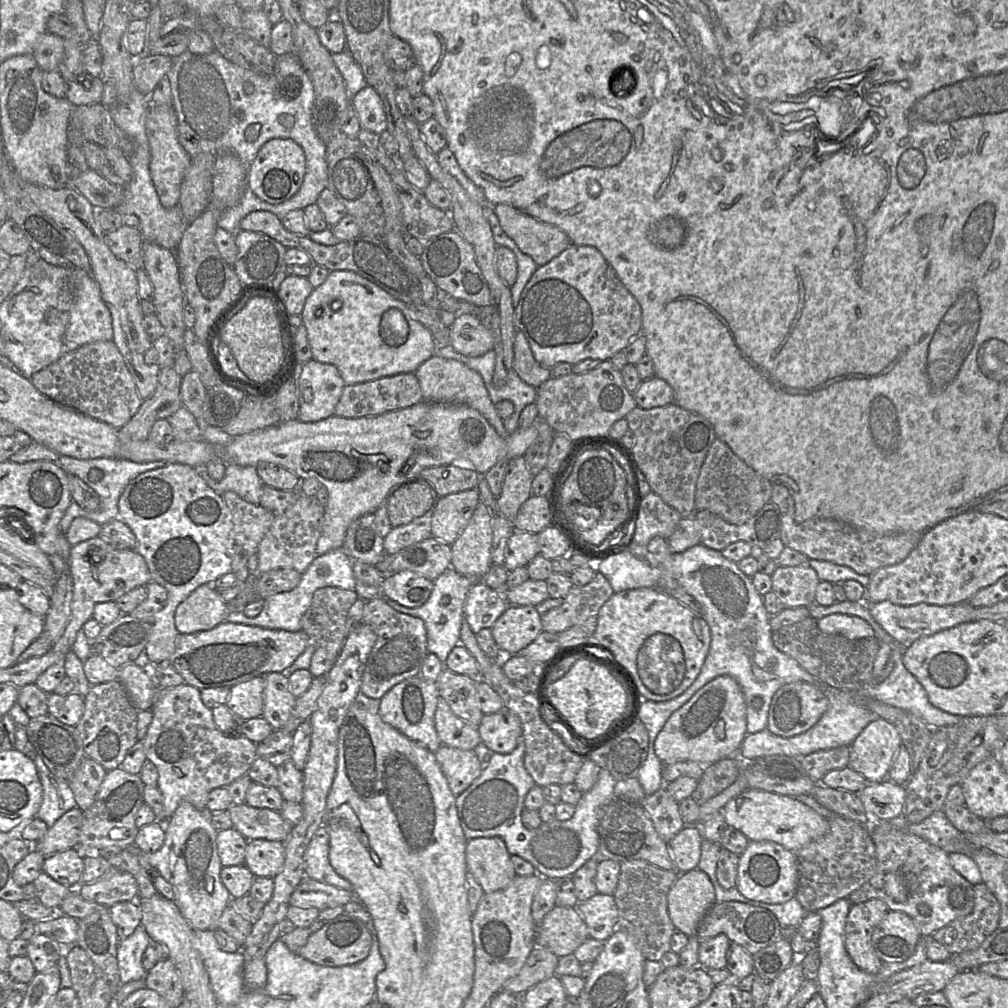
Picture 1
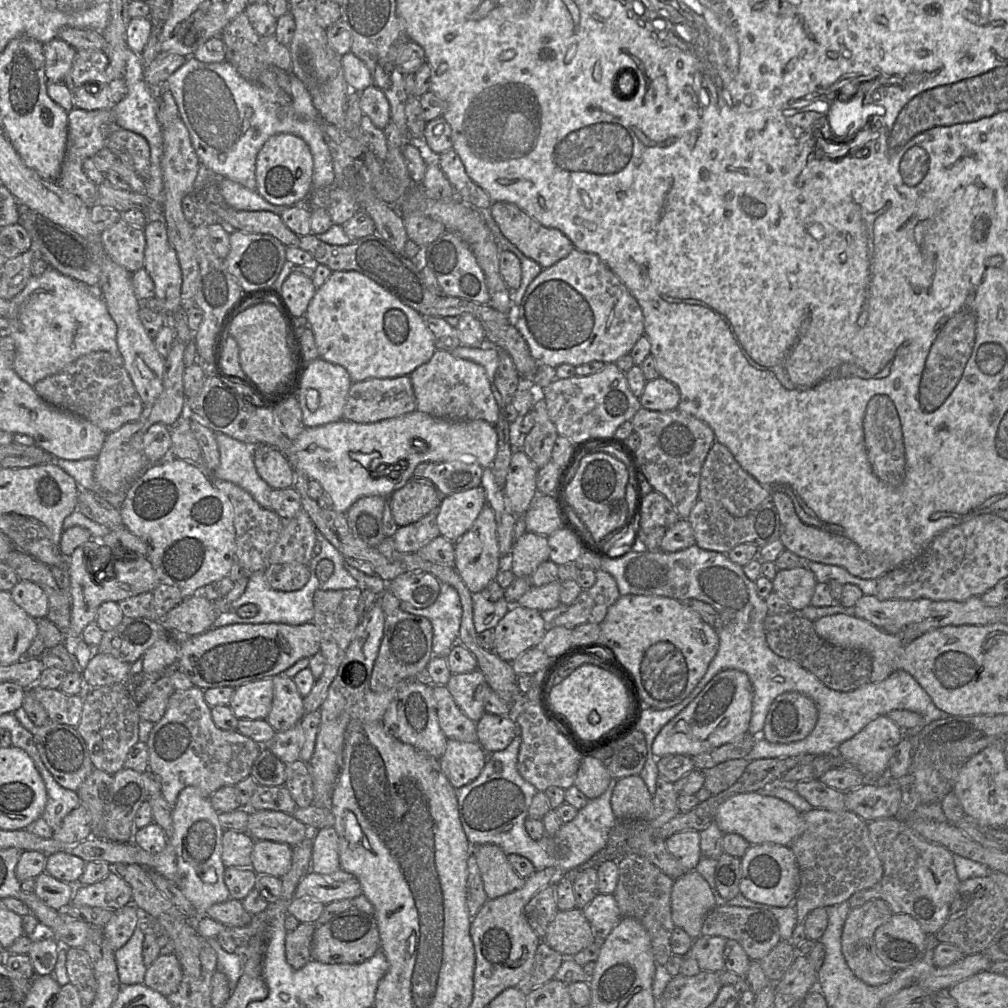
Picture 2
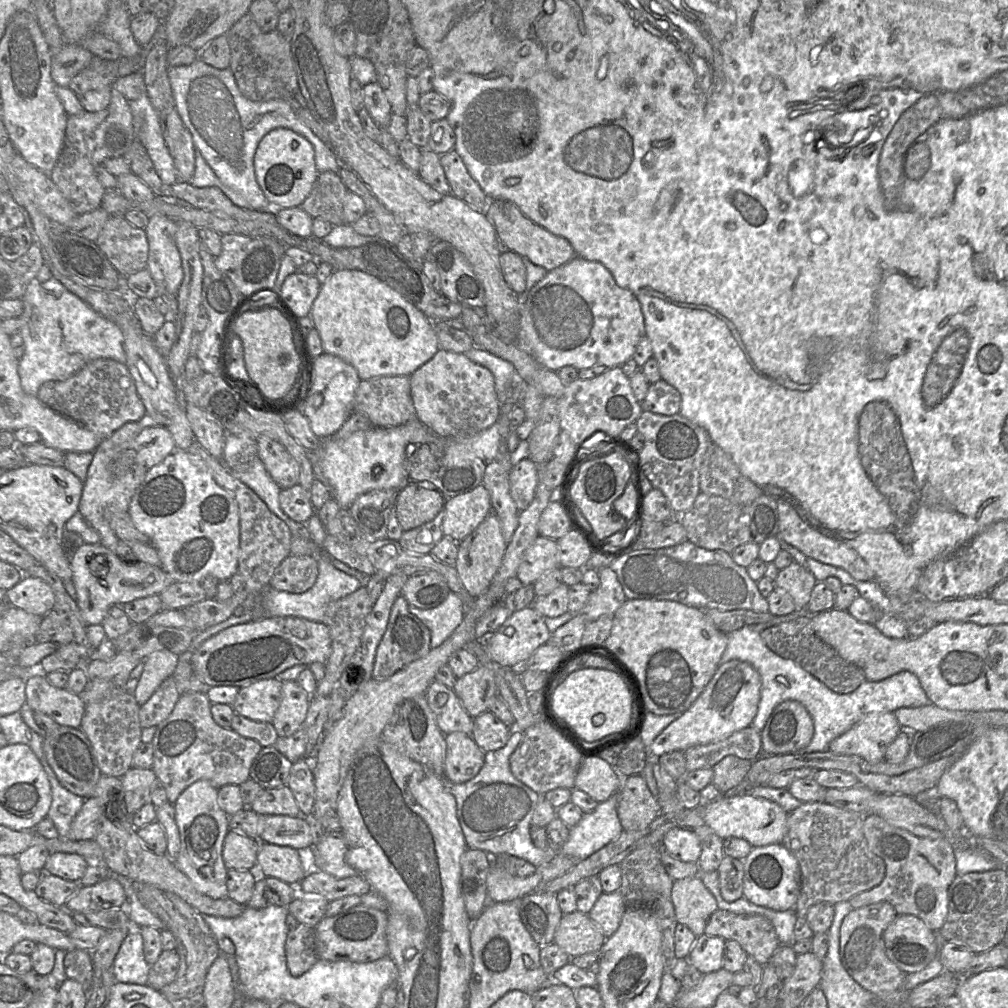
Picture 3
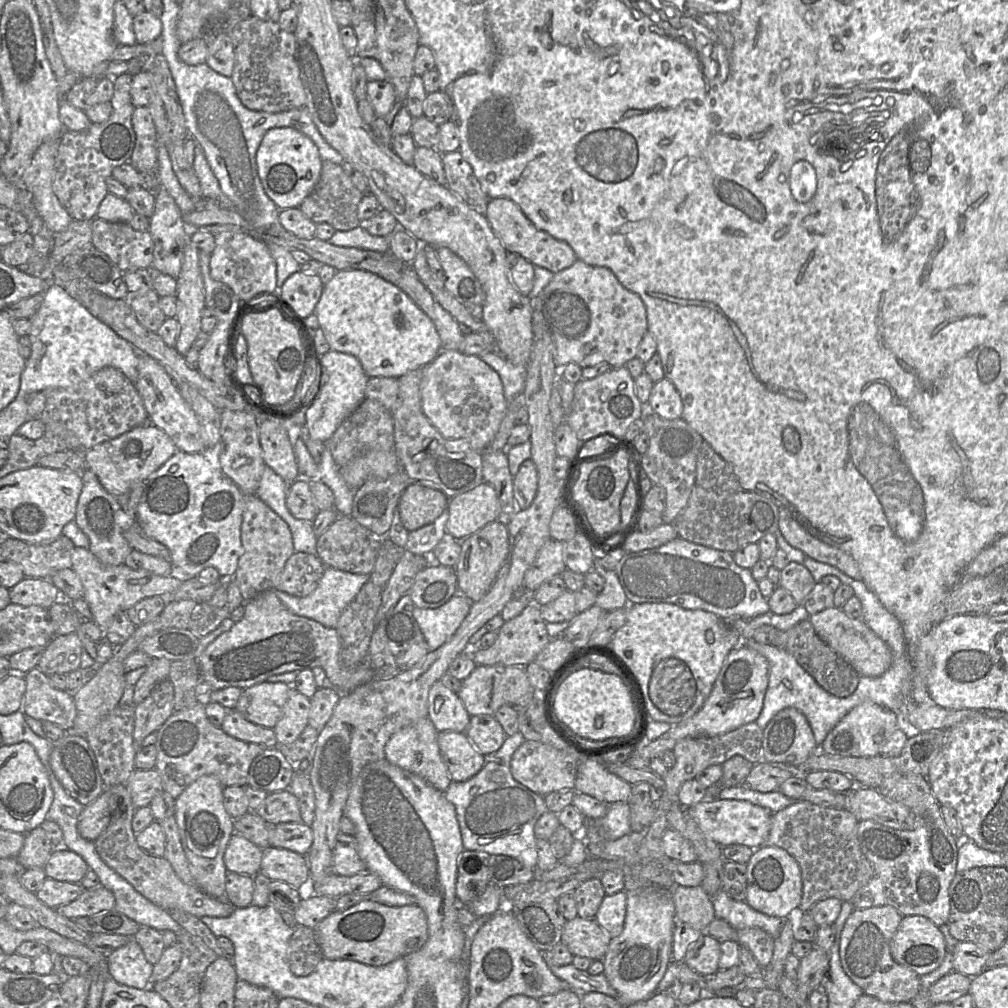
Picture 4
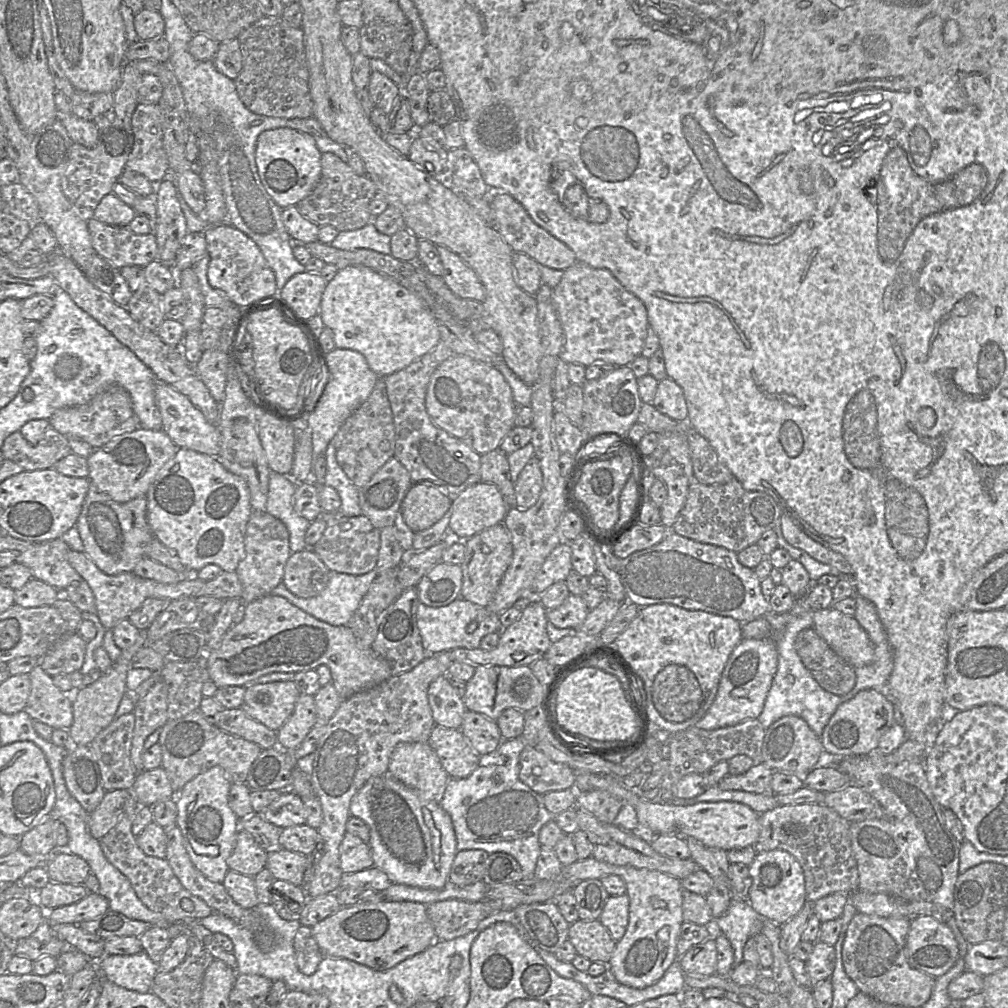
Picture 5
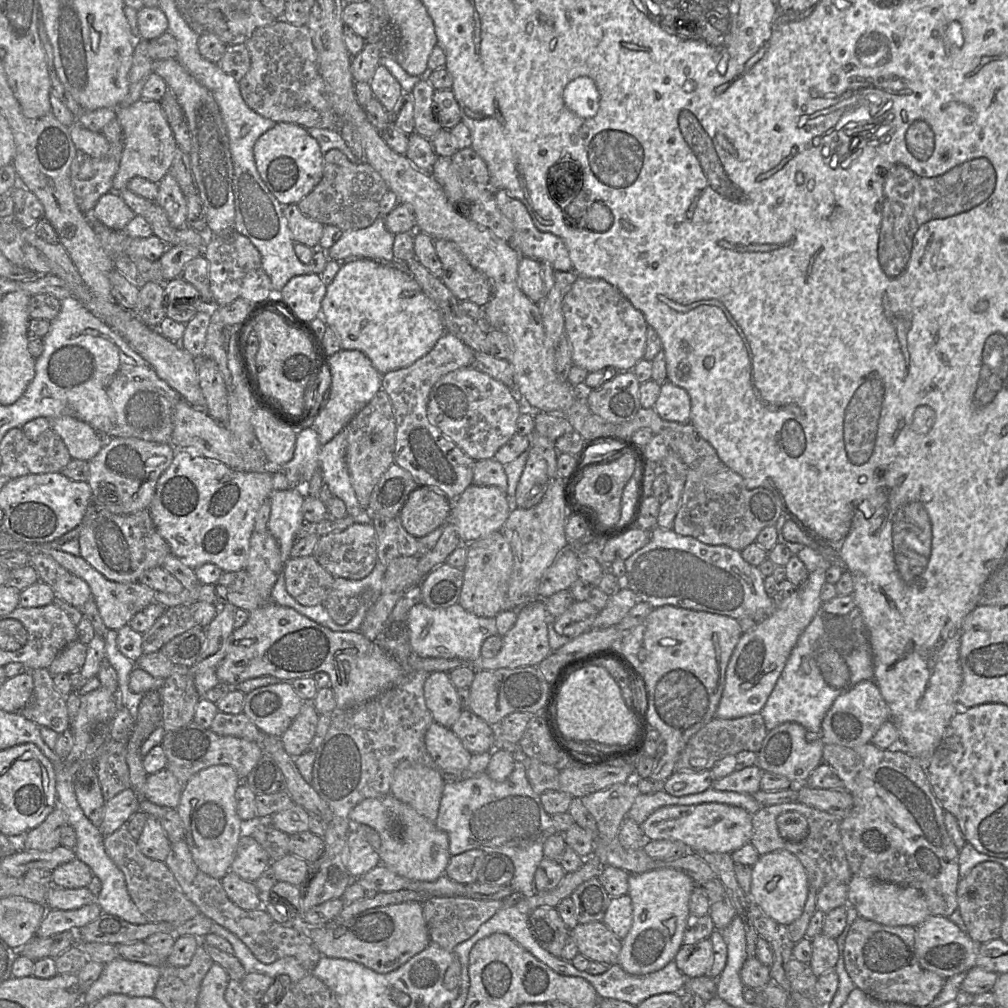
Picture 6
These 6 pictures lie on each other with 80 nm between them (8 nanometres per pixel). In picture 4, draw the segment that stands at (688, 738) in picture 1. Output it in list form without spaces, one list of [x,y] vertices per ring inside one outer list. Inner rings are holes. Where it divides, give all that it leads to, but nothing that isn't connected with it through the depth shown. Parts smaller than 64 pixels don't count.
[[[747,646],[734,647],[727,655],[715,680],[712,691],[702,708],[691,718],[671,725],[668,732],[653,741],[646,741],[637,748],[637,753],[646,760],[673,750],[675,744],[686,737],[716,736],[730,732],[759,717],[768,687],[769,665],[764,656]]]

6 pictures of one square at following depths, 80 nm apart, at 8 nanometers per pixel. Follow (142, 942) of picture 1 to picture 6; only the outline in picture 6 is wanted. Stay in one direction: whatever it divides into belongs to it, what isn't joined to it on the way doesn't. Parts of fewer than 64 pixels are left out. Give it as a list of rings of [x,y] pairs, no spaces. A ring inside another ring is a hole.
[[[119,957],[104,965],[100,977],[84,993],[81,1002],[91,1007],[111,994],[153,997],[160,975],[161,967],[132,962]]]

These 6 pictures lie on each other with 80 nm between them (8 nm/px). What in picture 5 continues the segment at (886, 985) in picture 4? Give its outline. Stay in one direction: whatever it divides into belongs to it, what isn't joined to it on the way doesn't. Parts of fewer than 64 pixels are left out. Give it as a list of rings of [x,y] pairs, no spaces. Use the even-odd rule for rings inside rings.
[[[855,914],[843,942],[842,962],[846,974],[859,991],[889,1005],[919,1007],[928,1001],[935,978],[908,963],[905,948],[909,928],[910,919],[906,917]]]

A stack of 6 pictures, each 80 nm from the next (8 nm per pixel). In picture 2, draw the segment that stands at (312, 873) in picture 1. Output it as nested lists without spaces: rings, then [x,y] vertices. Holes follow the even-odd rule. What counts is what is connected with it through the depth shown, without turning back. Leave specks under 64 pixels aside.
[[[333,827],[312,832],[312,858],[310,871],[335,881],[355,880],[355,876],[343,870],[339,862],[338,836]]]

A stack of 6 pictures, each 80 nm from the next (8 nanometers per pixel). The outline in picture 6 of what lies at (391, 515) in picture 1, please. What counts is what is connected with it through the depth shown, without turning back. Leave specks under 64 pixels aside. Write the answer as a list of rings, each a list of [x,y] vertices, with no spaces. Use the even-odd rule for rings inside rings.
[[[428,485],[418,486],[408,496],[399,518],[408,533],[423,537],[449,520],[452,503],[445,494],[431,491]]]

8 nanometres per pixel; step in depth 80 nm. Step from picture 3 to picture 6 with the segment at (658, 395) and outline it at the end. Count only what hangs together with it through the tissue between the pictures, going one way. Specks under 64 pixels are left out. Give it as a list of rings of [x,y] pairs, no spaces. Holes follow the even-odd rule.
[[[670,381],[660,387],[654,410],[664,420],[686,424],[690,422],[691,402],[687,391]]]

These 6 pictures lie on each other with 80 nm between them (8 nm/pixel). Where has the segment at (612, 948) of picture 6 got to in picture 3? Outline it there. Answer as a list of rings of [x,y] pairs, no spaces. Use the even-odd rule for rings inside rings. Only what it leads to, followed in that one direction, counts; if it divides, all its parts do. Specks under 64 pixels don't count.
[[[579,910],[563,914],[554,934],[554,943],[570,957],[599,953],[606,939],[588,914]]]

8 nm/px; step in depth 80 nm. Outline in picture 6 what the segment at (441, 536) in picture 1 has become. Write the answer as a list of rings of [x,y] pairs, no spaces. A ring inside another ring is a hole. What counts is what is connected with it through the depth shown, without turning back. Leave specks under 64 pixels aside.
[[[472,484],[453,500],[450,522],[455,525],[462,543],[470,543],[493,532],[502,531],[511,510],[512,500],[500,488]]]

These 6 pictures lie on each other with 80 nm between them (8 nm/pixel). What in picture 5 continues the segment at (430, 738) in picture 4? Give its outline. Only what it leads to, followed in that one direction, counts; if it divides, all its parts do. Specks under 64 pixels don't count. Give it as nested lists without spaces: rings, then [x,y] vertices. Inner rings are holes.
[[[428,742],[399,743],[391,753],[388,774],[437,803],[451,779]]]

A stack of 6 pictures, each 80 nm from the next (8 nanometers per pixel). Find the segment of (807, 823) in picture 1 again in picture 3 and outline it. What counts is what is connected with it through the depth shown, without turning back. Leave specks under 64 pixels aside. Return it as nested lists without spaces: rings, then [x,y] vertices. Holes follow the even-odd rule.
[[[749,794],[720,796],[705,805],[705,825],[722,839],[742,838],[752,847],[781,844],[786,833],[788,813],[777,803]]]

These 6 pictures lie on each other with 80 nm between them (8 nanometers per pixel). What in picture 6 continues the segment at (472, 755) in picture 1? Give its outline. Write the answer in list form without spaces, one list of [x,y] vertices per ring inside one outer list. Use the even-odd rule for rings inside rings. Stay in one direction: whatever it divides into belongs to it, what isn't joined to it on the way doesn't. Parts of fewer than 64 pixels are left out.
[[[436,722],[425,734],[425,746],[436,767],[444,774],[460,774],[470,763],[472,753],[451,729]]]

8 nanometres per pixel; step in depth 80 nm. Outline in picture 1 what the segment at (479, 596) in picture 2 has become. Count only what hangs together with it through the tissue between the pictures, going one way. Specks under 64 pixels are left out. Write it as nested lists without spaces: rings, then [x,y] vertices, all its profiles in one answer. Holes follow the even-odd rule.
[[[476,581],[467,592],[464,619],[477,633],[483,628],[491,628],[509,605],[502,593],[492,590],[482,581]]]

